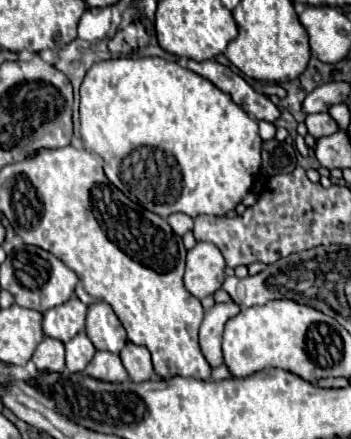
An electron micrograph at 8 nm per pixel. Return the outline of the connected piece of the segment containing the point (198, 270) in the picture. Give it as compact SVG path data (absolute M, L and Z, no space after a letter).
M196 242L186 256L186 290L200 300L214 294L224 282L224 268L226 262L216 244Z

